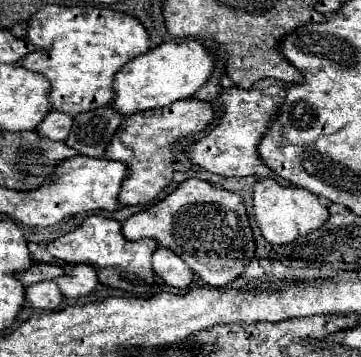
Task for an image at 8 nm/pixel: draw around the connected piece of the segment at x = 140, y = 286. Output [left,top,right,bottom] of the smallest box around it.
[48,215,158,295]

